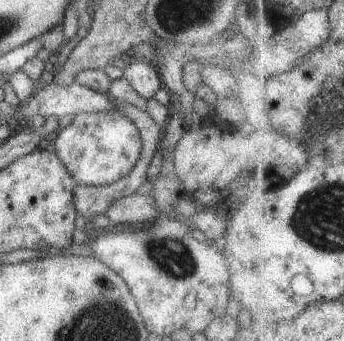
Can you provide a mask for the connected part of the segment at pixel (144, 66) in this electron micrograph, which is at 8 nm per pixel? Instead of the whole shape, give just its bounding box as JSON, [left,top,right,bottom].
[121,57,162,99]

